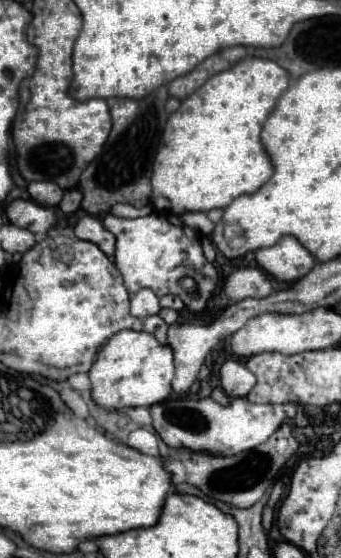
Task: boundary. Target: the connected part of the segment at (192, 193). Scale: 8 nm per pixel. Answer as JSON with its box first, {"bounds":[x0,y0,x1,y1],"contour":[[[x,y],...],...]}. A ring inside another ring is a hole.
{"bounds":[153,57,289,215],"contour":[[[245,57],[231,69],[215,73],[203,87],[181,101],[181,107],[167,119],[163,131],[163,145],[153,161],[153,193],[167,201],[167,211],[175,215],[191,211],[211,211],[227,207],[233,199],[257,191],[273,175],[271,159],[261,143],[261,129],[269,113],[275,109],[277,99],[289,85],[289,73],[271,59]]]}

